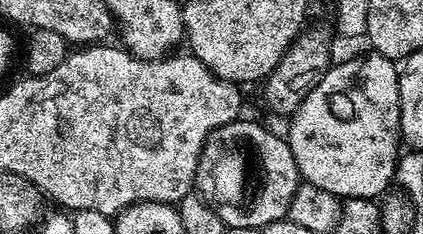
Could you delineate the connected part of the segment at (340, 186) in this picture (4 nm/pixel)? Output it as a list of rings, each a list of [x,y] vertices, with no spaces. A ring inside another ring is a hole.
[[[365,53],[365,57],[352,57],[341,65],[333,64],[295,106],[286,132],[286,140],[301,178],[307,184],[322,187],[322,191],[330,191],[330,195],[341,199],[379,198],[385,192],[383,189],[393,184],[396,162],[402,153],[398,103],[400,75],[397,66],[381,53]]]

